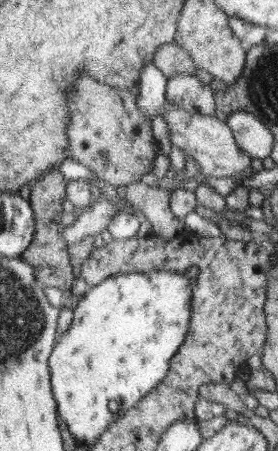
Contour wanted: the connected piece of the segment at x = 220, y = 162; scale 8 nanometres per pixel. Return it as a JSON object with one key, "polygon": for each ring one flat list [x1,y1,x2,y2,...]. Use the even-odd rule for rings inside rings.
{"polygon":[[167,101,163,119,169,125,167,133,169,133,171,145,179,147,185,158,193,159,200,173,211,177,229,177,251,167,252,157,236,145,228,123,219,120,215,115,191,114,181,108,175,108]]}

